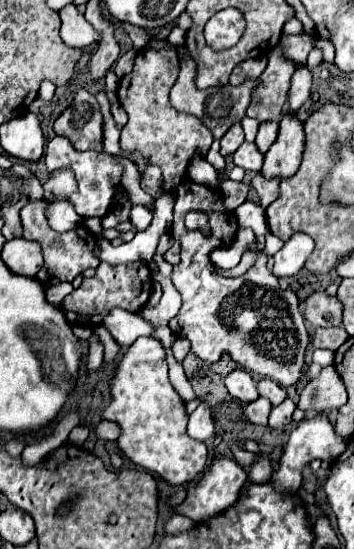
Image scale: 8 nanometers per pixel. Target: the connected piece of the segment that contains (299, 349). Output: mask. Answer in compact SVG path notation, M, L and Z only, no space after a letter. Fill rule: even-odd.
M189 178L181 182L169 234L181 242L181 262L173 266L171 282L181 294L183 304L169 326L175 336L187 338L191 342L191 352L205 362L217 362L223 354L229 354L231 360L245 370L271 378L279 386L293 386L301 376L309 346L309 334L299 310L297 294L293 290L281 290L279 278L265 266L265 254L259 254L253 266L237 278L217 274L209 254L215 248L231 244L235 240L235 230L237 224L231 222L231 216L225 216L223 200L215 190L199 186ZM191 210L203 210L209 214L209 236L185 230L183 220Z

